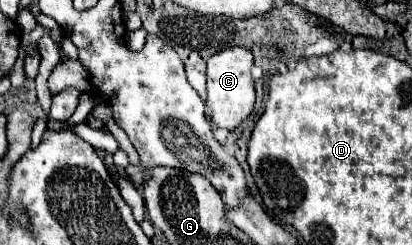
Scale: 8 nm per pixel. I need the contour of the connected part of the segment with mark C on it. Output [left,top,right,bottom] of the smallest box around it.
[207,48,255,128]

